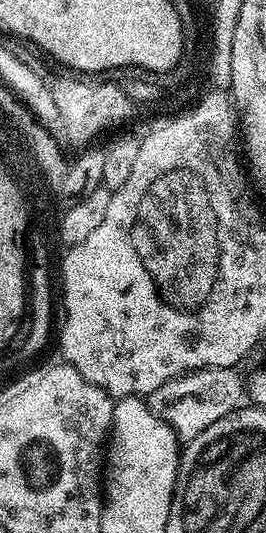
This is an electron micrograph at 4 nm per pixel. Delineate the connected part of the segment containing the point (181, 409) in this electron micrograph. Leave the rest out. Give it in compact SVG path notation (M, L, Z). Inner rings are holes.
M228 366L181 374L147 395L149 407L177 433L182 443L190 442L203 428L211 428L215 420L223 420L223 416L241 409L247 398L247 382L237 373L234 367Z

